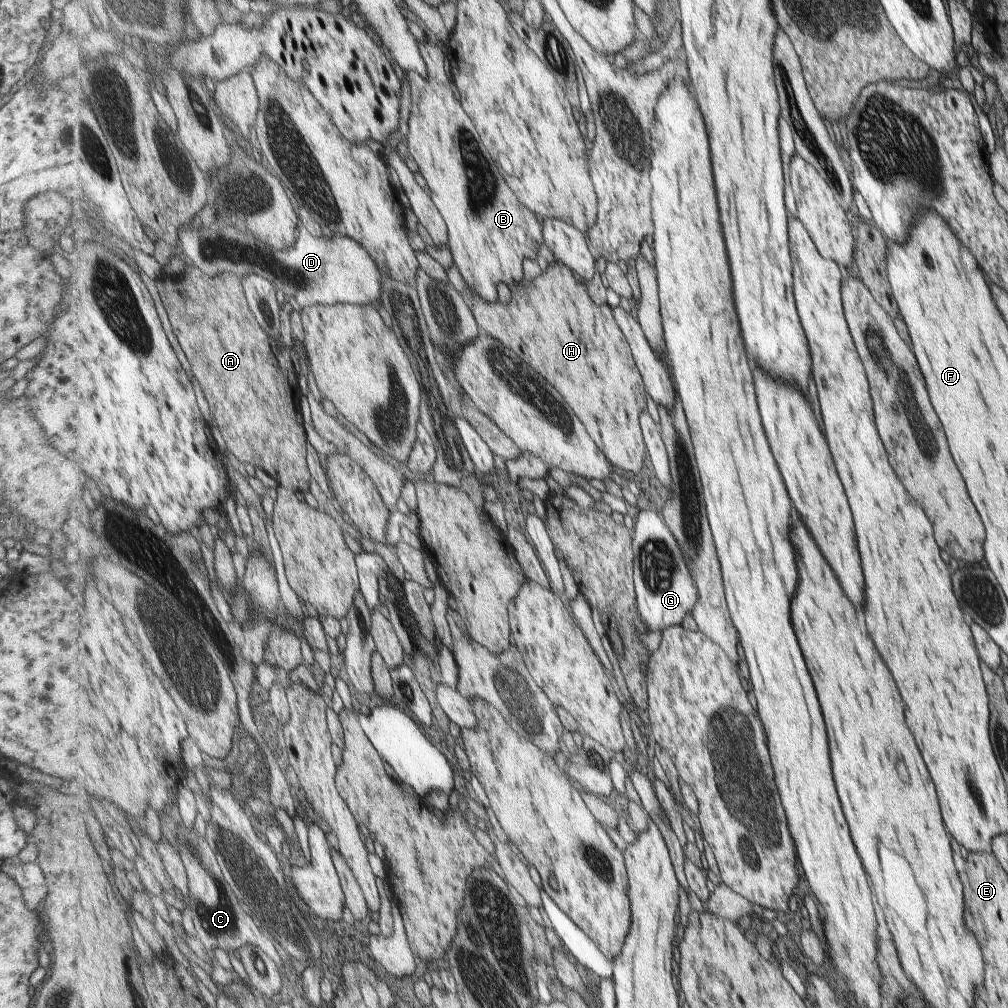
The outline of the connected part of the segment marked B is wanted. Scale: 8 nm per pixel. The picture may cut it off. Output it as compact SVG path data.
M427 40L420 43L421 55L424 57L428 76L410 72L407 74L412 103L410 116L404 134L408 153L415 160L419 172L425 179L435 208L441 212L449 232L449 251L453 264L458 269L470 295L483 298L487 302L497 302L497 286L523 282L523 262L527 258L537 260L539 248L544 243L541 219L524 206L516 198L515 192L509 187L497 162L489 155L471 118L465 112L461 102L455 96L451 78L445 68L445 54L439 46Z

